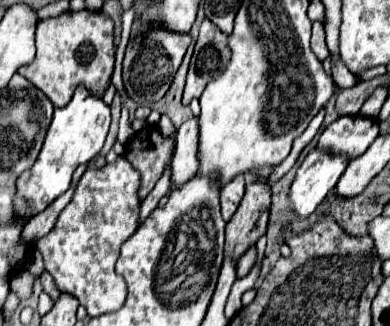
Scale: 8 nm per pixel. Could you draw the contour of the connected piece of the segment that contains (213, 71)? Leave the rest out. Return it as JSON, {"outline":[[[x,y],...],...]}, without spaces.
{"outline":[[[209,18],[203,20],[201,32],[195,44],[195,54],[191,58],[187,84],[183,92],[183,104],[189,104],[193,98],[199,98],[205,86],[221,74],[225,68],[225,62],[229,62],[229,36],[221,34]]]}

